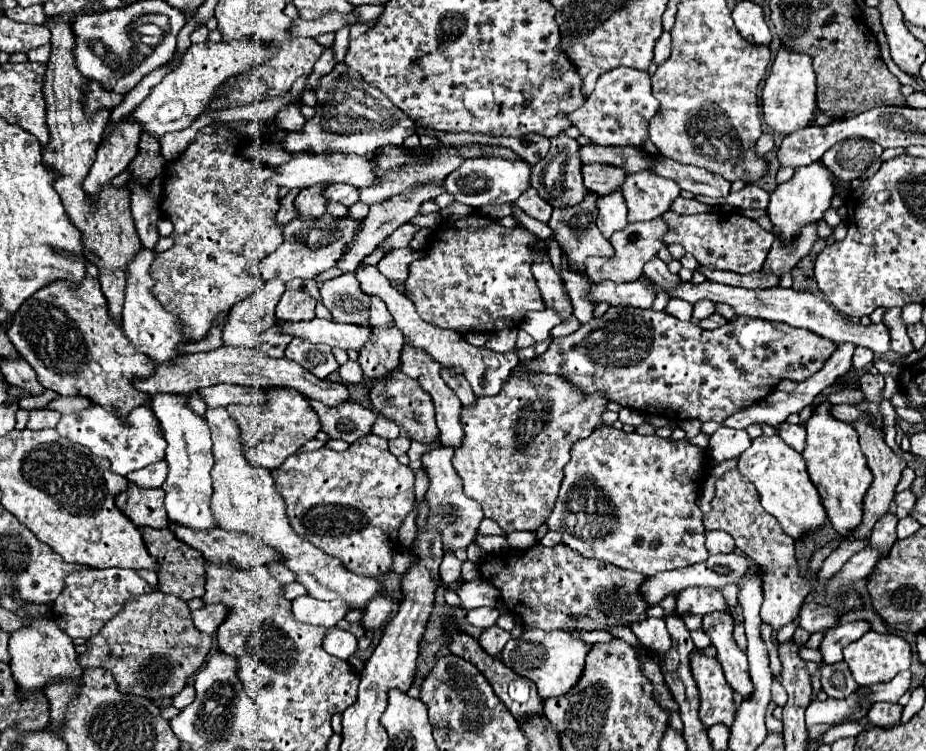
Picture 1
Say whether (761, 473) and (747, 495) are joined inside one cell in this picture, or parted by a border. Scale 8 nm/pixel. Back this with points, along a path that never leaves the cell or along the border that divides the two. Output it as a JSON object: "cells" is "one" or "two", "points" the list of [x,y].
{"cells":"two","points":[[737,466],[747,477],[747,480],[756,486],[760,494],[762,507],[772,517],[776,518],[784,533],[795,539],[795,542]]}

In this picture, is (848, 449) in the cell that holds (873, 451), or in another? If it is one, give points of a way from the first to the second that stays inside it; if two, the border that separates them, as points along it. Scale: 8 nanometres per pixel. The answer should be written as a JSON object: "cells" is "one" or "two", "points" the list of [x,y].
{"cells":"two","points":[[855,530],[860,526],[863,519],[864,499],[872,484],[873,475],[862,453],[858,432],[852,427],[852,424]]}

